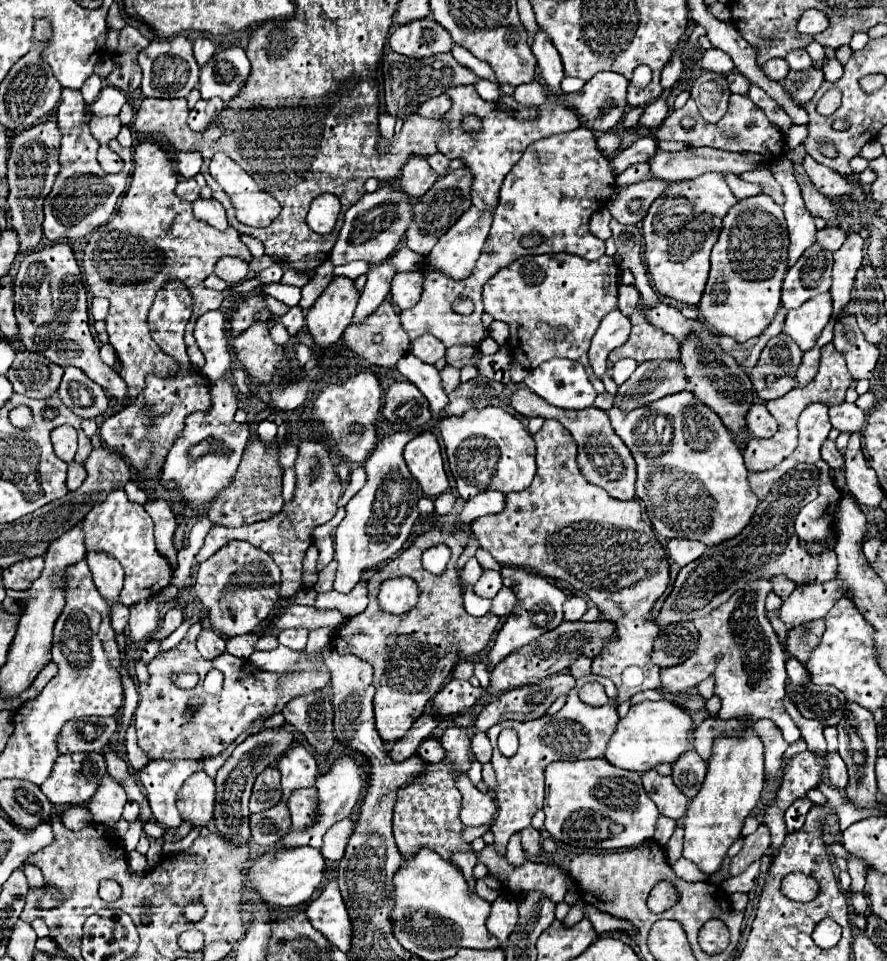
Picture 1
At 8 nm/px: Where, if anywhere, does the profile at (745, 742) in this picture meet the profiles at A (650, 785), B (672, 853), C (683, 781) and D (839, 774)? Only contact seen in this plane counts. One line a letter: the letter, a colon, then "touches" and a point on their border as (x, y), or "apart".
A: touches (686, 810)
B: touches (683, 837)
C: touches (702, 782)
D: apart

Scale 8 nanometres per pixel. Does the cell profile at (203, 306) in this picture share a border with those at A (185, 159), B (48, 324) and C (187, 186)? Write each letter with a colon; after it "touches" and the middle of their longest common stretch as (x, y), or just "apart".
A: touches (175, 168)
B: touches (126, 386)
C: touches (178, 195)

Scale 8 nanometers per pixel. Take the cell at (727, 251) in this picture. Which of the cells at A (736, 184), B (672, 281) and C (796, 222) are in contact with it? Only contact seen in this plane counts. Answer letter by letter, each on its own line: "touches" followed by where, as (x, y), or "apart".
A: touches (750, 196)
B: touches (711, 249)
C: touches (787, 237)

